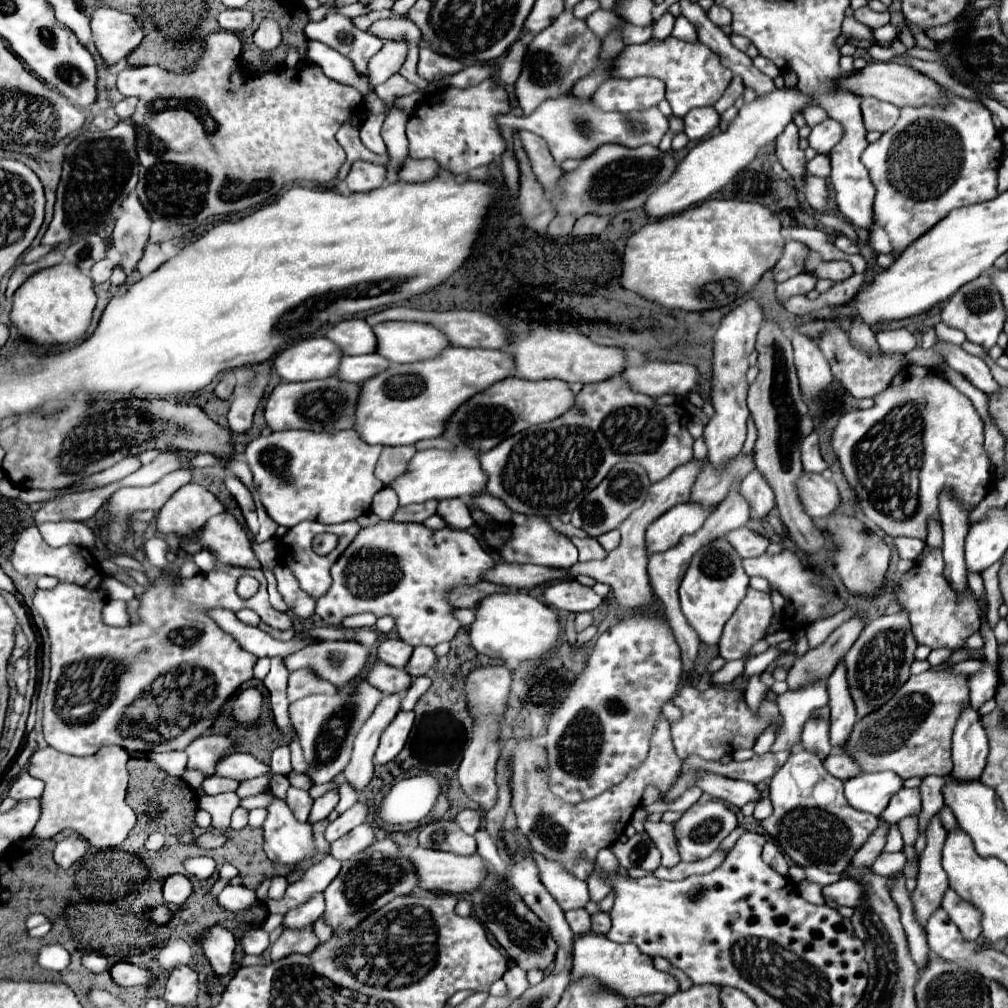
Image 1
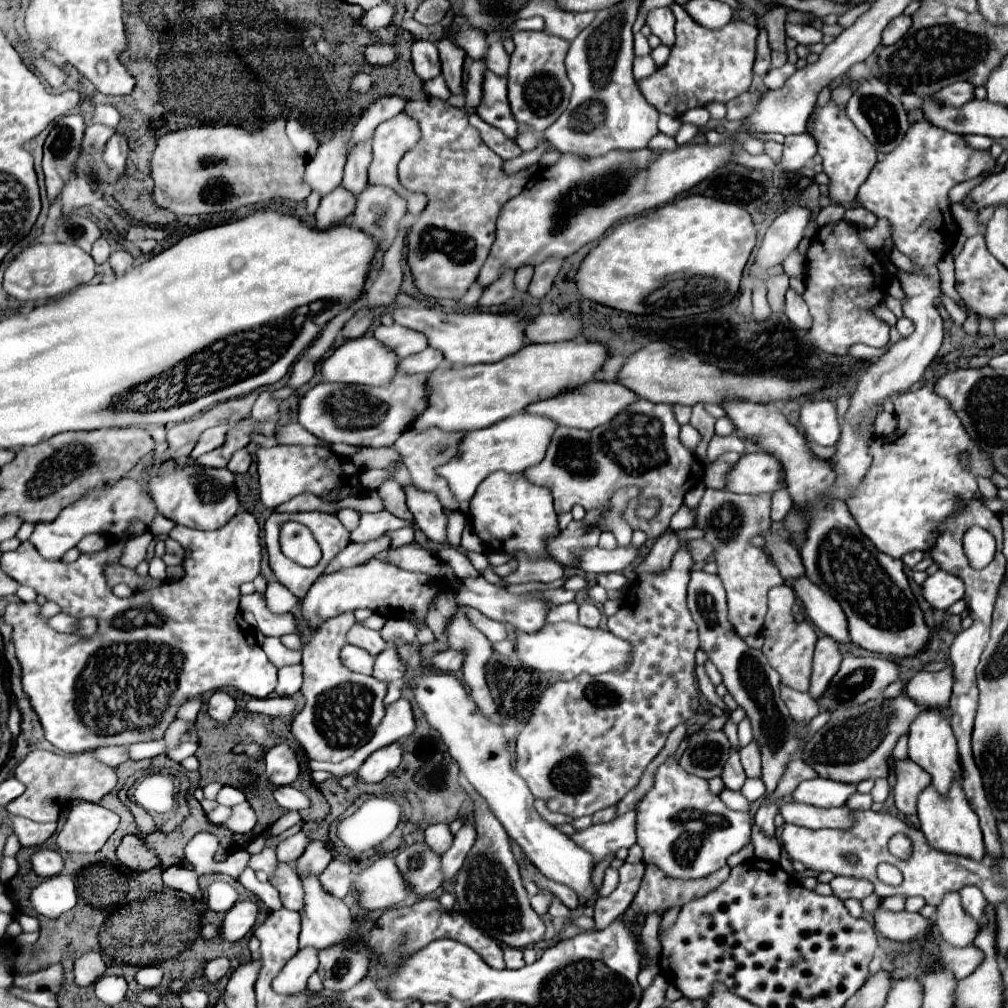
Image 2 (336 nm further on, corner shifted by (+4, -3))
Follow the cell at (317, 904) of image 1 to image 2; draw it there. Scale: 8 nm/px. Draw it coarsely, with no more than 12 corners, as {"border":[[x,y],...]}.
{"border":[[299,949],[273,981],[283,995],[303,991],[317,949]]}

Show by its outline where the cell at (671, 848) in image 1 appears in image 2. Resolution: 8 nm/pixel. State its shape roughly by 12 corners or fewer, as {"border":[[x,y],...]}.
{"border":[[645,863],[627,913],[667,911],[719,887],[729,867],[681,881]]}

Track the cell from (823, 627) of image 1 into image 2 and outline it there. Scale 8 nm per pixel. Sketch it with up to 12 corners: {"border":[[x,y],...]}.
{"border":[[831,637],[815,645],[809,693],[815,701],[827,691],[843,655]]}

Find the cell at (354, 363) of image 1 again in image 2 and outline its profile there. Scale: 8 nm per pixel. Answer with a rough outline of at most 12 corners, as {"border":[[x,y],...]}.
{"border":[[427,347],[421,353],[399,359],[399,371],[431,373],[445,365],[437,349]]}

